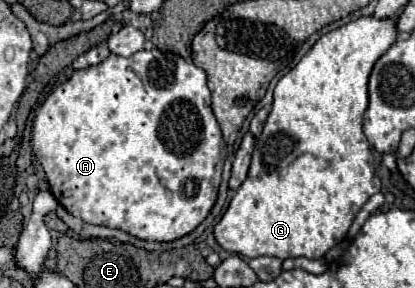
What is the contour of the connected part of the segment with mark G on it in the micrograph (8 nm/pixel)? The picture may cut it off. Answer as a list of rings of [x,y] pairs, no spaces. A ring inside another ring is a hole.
[[[360,17],[356,21],[350,21],[348,25],[340,27],[340,29],[334,29],[330,33],[326,33],[324,37],[320,37],[316,41],[316,45],[300,59],[300,63],[290,69],[274,87],[274,103],[272,103],[272,111],[264,123],[264,131],[260,135],[260,139],[256,139],[256,147],[254,147],[254,153],[252,153],[252,165],[250,165],[250,171],[248,171],[248,177],[246,181],[240,185],[240,189],[236,191],[236,195],[232,197],[226,213],[222,215],[222,219],[214,225],[214,235],[216,235],[216,241],[220,243],[222,249],[230,251],[230,253],[236,253],[236,255],[242,255],[246,259],[252,259],[252,257],[260,257],[260,255],[272,255],[272,257],[278,257],[278,259],[288,259],[288,257],[308,257],[308,259],[322,259],[326,255],[328,249],[332,249],[336,243],[340,243],[356,213],[362,209],[362,205],[374,195],[380,191],[380,179],[376,177],[374,173],[374,159],[372,159],[372,147],[370,143],[366,141],[364,133],[362,133],[362,115],[368,107],[368,77],[370,77],[370,71],[374,67],[374,63],[378,61],[378,57],[382,57],[394,43],[396,43],[396,23],[392,19],[374,19],[374,17]]]

